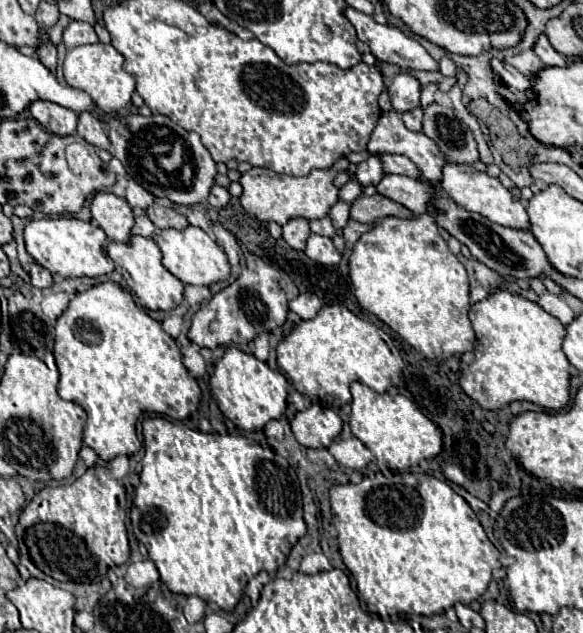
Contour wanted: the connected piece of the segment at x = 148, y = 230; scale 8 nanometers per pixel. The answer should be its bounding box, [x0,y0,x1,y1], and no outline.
[134,208,154,236]

